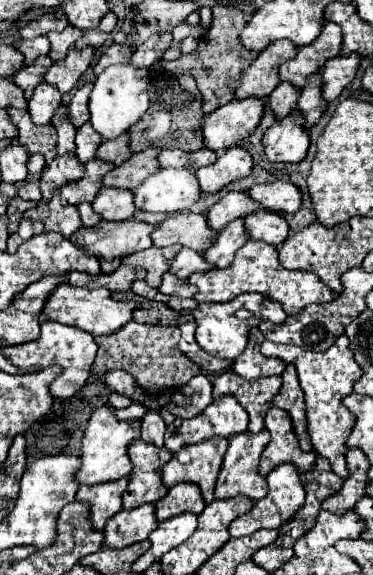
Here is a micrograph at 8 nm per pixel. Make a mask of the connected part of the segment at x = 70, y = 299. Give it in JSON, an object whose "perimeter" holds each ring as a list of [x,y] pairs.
{"perimeter":[[[58,285],[54,289],[54,293],[48,297],[48,301],[40,313],[40,323],[58,321],[64,325],[78,327],[94,337],[100,337],[100,335],[114,333],[114,331],[122,329],[122,325],[132,321],[134,309],[138,309],[138,305],[134,305],[134,301],[114,301],[112,293],[106,287],[98,287],[98,289],[90,291],[90,289],[80,289],[80,287],[72,287],[72,285]]]}

